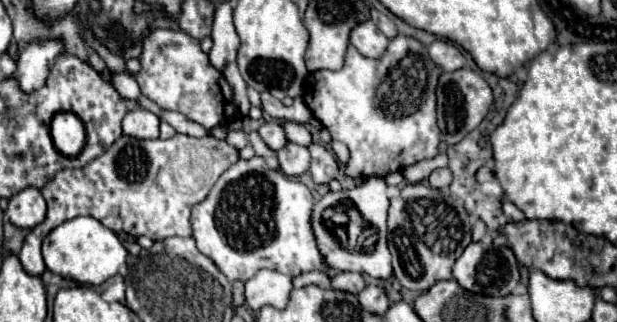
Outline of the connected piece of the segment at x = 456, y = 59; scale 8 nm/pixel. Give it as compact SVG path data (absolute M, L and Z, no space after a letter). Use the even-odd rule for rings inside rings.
M434 41L430 47L428 47L428 53L430 53L430 59L434 61L434 65L442 71L454 71L454 69L462 69L464 67L464 55L460 53L460 49L450 43L450 41Z

